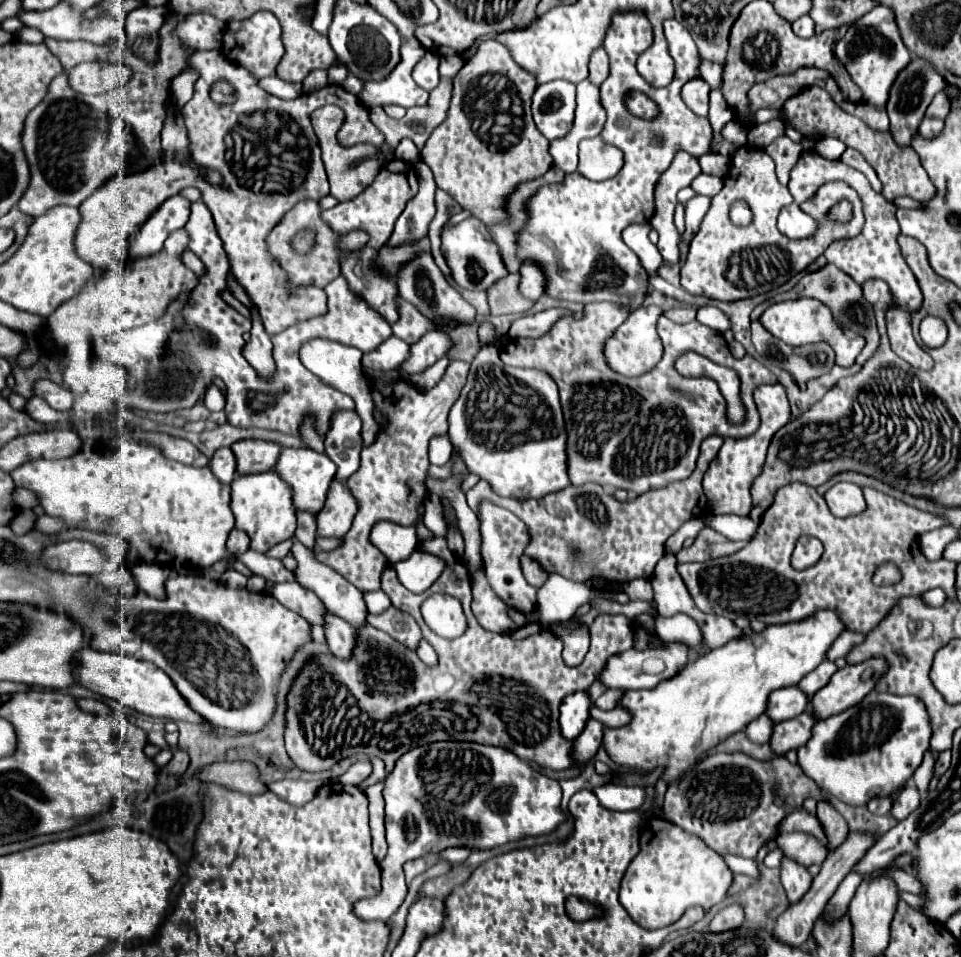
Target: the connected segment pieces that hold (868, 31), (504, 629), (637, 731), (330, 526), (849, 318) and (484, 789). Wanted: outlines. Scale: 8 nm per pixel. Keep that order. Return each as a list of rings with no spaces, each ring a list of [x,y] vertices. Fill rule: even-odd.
[[[875,6],[871,12],[853,20],[845,38],[839,40],[839,44],[835,46],[835,56],[841,60],[845,70],[849,70],[853,82],[861,88],[861,102],[879,108],[885,108],[891,82],[895,82],[899,70],[903,70],[903,66],[907,66],[911,60],[909,50],[901,42],[893,12],[887,6]]]
[[[477,572],[471,582],[473,582],[471,610],[473,610],[475,618],[477,618],[477,622],[489,632],[511,634],[517,626],[507,616],[505,602],[501,598],[497,598],[497,594],[489,588],[485,572]]]
[[[821,610],[807,620],[767,626],[761,634],[743,636],[721,648],[713,648],[651,690],[625,690],[617,706],[627,710],[631,720],[619,728],[603,728],[607,754],[619,762],[619,766],[645,770],[661,762],[665,770],[663,778],[679,780],[709,750],[761,716],[769,692],[795,686],[803,676],[815,670],[843,630],[843,622],[835,612]]]
[[[333,482],[329,488],[327,502],[317,514],[317,536],[341,538],[351,528],[355,516],[355,498],[347,484]]]
[[[831,264],[831,312],[841,326],[849,326],[849,330],[861,332],[867,338],[867,344],[857,358],[859,364],[865,364],[865,360],[875,352],[879,344],[873,308],[861,296],[861,286],[849,274],[845,274],[833,264]]]
[[[451,742],[417,746],[403,754],[387,774],[383,800],[389,852],[379,864],[382,889],[379,896],[357,902],[355,912],[359,918],[387,922],[397,912],[408,890],[403,871],[407,860],[453,846],[487,850],[529,836],[551,834],[567,820],[567,814],[561,810],[559,782],[533,770],[529,762],[517,758],[511,750],[487,748],[475,742],[455,742],[455,752],[451,750]],[[431,754],[447,758],[441,770],[423,770],[423,760]],[[453,764],[457,768],[451,768]]]

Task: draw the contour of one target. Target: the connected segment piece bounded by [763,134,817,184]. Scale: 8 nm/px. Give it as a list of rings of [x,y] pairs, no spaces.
[[[785,134],[775,138],[769,146],[765,146],[763,150],[775,160],[777,164],[777,178],[781,184],[787,184],[789,182],[789,174],[791,170],[795,168],[795,162],[801,154],[803,148],[813,148],[817,142],[817,136],[811,136],[811,138],[803,138],[801,144],[793,142],[791,138],[787,138]]]

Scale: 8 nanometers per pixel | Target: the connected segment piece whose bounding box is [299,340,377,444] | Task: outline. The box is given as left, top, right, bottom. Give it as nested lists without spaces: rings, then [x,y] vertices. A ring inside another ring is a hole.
[[[311,340],[307,342],[301,352],[301,362],[305,364],[307,370],[311,370],[315,376],[319,376],[323,382],[343,390],[345,394],[349,394],[355,404],[357,404],[357,414],[361,416],[361,438],[363,438],[363,444],[371,444],[373,438],[375,438],[375,432],[377,432],[377,422],[373,418],[373,400],[369,396],[369,388],[367,384],[361,380],[361,356],[363,352],[359,348],[353,348],[353,346],[343,346],[343,344],[337,344],[337,342],[329,342],[329,340]]]

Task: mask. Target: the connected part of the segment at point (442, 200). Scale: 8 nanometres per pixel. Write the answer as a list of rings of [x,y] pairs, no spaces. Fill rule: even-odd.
[[[437,190],[437,194],[435,194],[435,204],[437,204],[437,214],[435,214],[435,218],[433,218],[433,222],[431,222],[431,228],[429,228],[429,240],[431,240],[431,254],[433,254],[433,258],[435,258],[435,262],[437,262],[437,266],[441,268],[441,270],[445,270],[445,274],[447,274],[447,268],[445,268],[445,260],[443,260],[443,256],[441,256],[441,250],[439,250],[439,246],[441,246],[441,226],[445,224],[445,220],[447,218],[451,218],[451,214],[457,214],[457,212],[461,212],[463,208],[451,198],[451,196],[447,196],[447,192],[443,192],[443,190]]]

